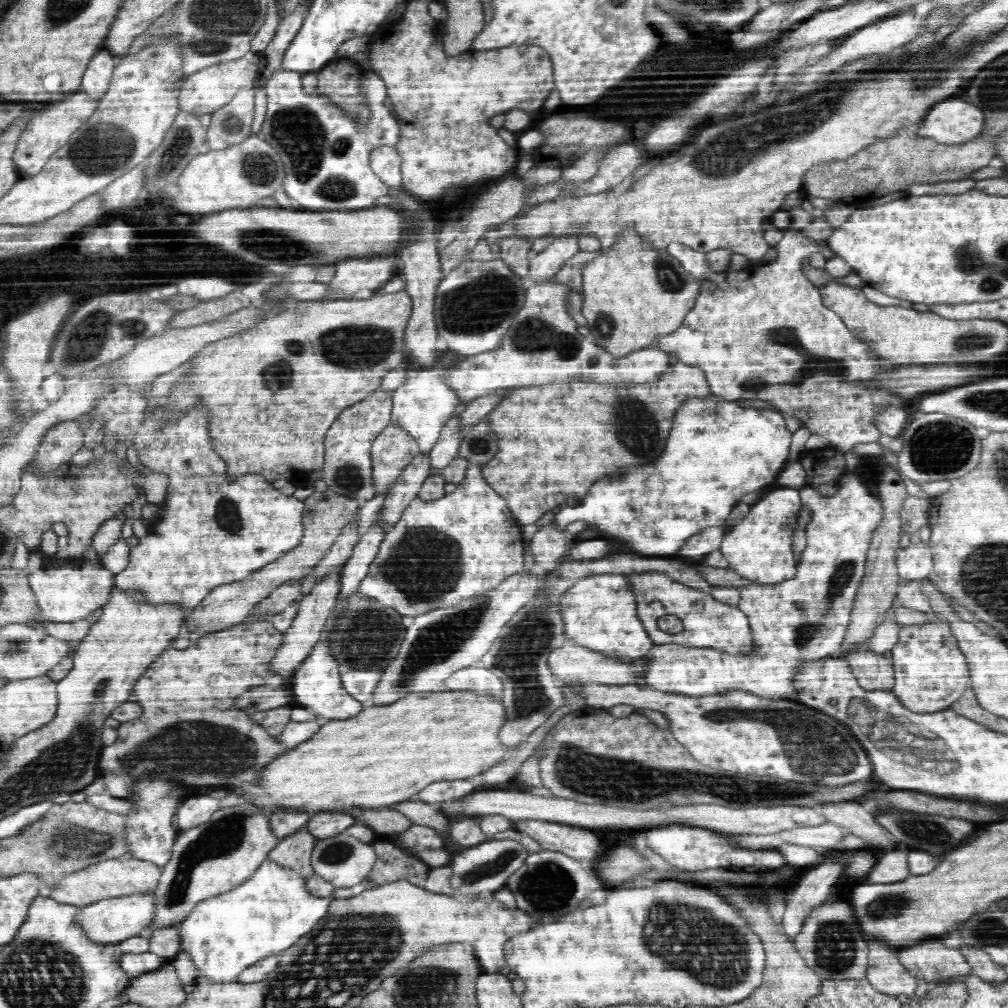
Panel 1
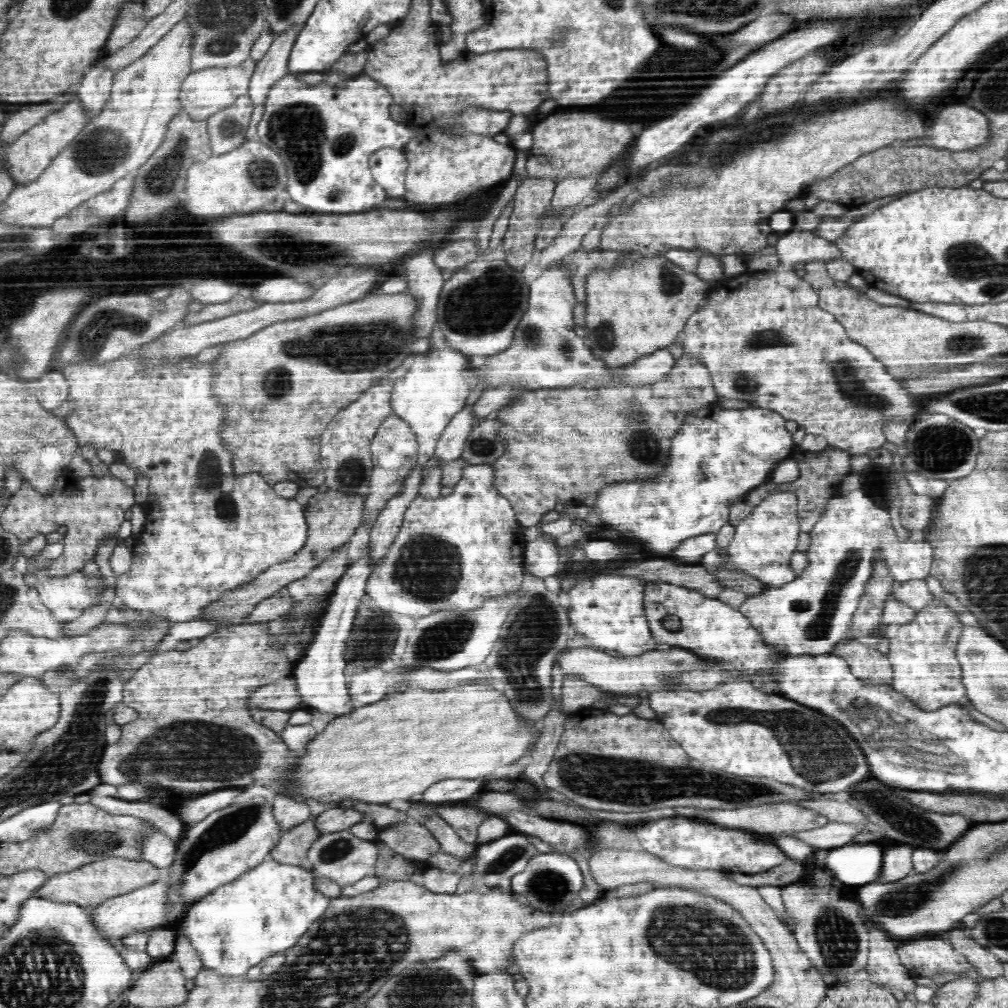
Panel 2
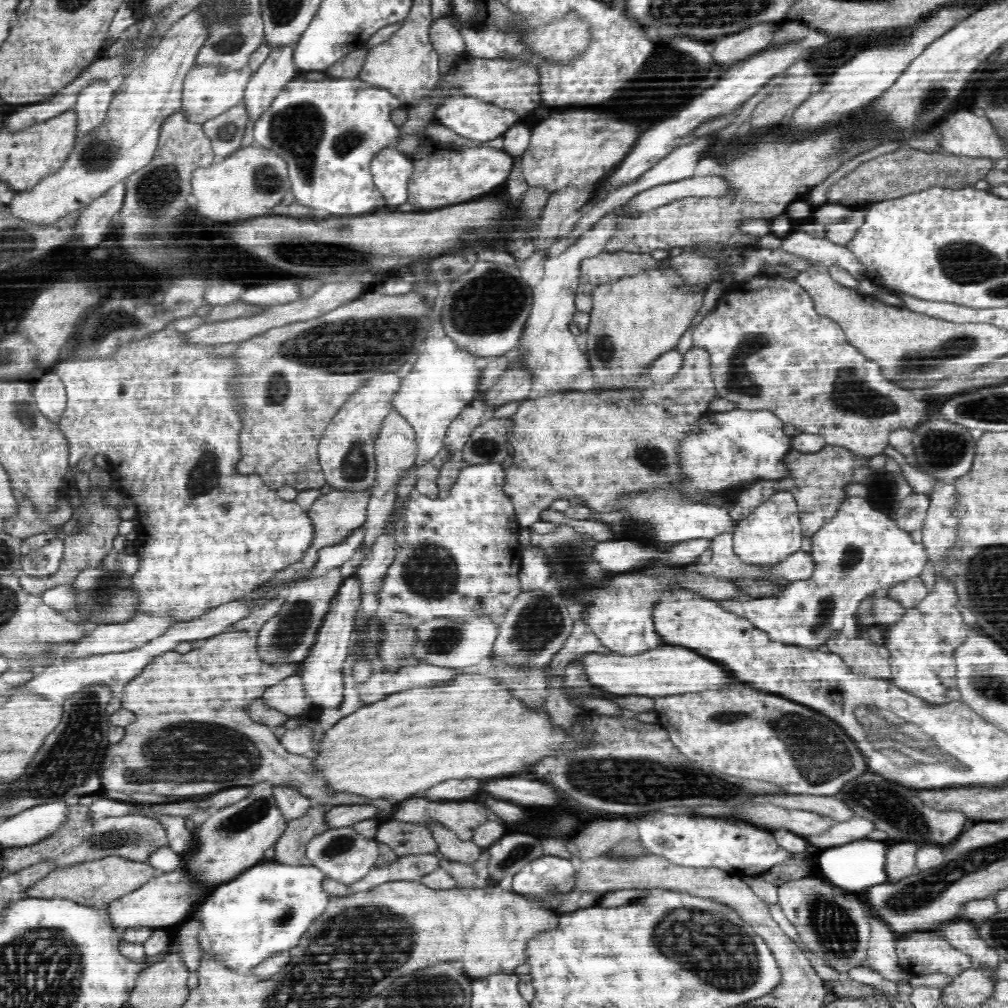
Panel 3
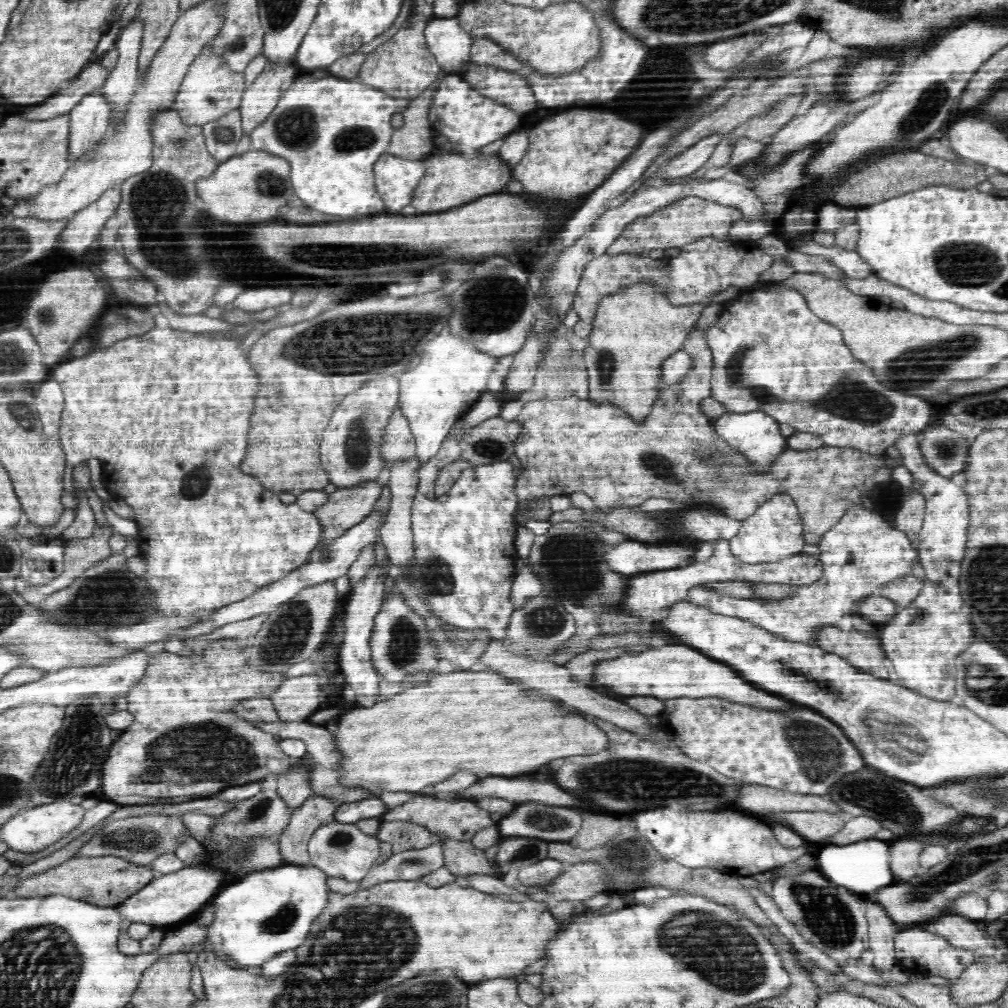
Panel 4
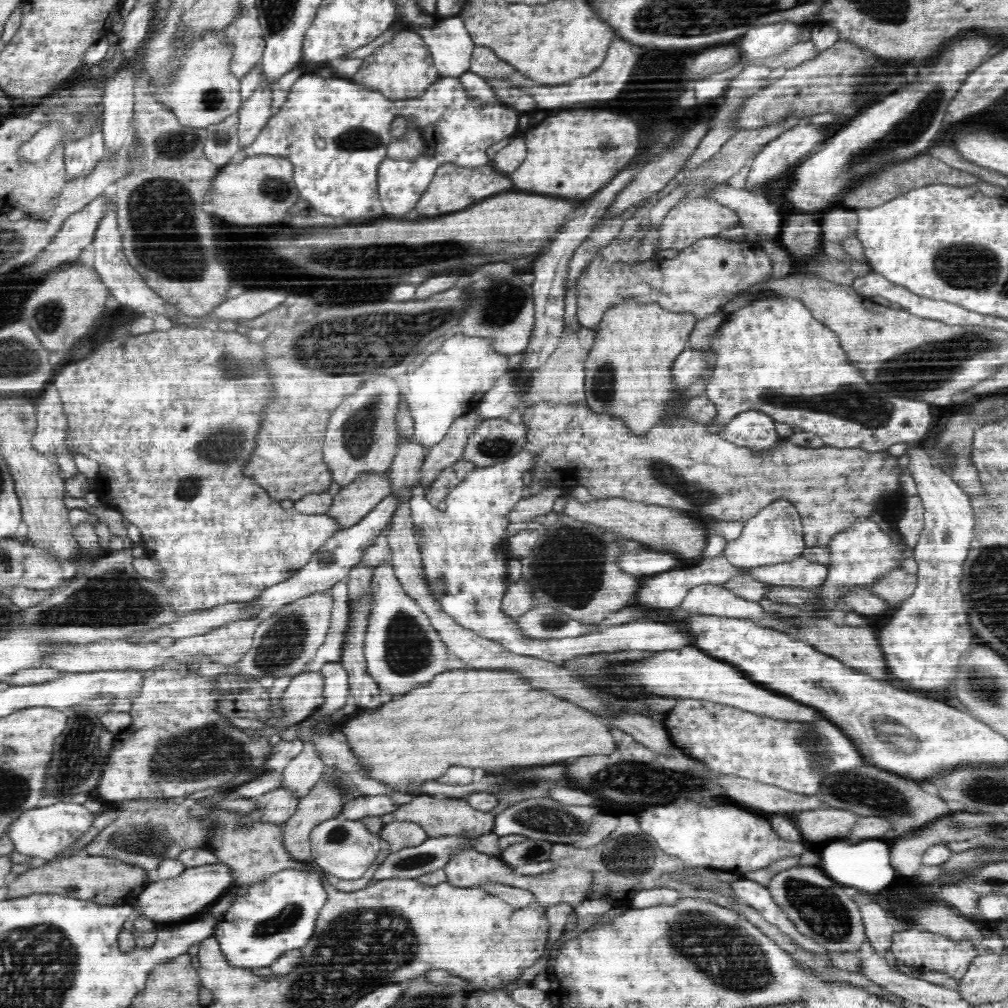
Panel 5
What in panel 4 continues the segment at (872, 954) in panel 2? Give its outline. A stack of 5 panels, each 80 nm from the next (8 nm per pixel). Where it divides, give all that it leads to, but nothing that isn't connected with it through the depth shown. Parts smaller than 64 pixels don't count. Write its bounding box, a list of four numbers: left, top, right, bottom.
[863,900,899,972]

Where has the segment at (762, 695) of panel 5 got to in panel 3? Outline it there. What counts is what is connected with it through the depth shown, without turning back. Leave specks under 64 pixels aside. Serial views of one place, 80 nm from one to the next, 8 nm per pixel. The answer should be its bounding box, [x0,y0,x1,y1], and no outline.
[582,644,738,696]

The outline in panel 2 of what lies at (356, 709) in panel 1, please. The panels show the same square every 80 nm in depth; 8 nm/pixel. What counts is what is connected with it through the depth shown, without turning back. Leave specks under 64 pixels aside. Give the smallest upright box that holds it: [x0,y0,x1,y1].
[293,549,372,717]

